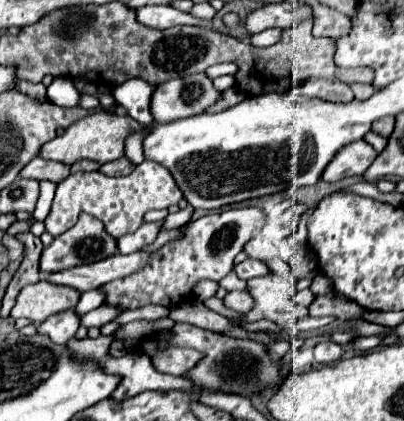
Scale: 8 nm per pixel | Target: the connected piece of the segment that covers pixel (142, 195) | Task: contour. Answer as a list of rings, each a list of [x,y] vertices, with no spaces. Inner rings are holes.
[[[143,161],[125,177],[107,177],[101,171],[73,173],[59,183],[53,209],[45,219],[45,227],[53,237],[57,237],[71,229],[81,213],[89,213],[105,225],[109,235],[117,239],[121,235],[135,231],[143,223],[143,215],[149,209],[167,209],[171,205],[177,205],[181,197],[183,195],[175,185],[173,177],[169,175],[169,171],[153,161]]]

